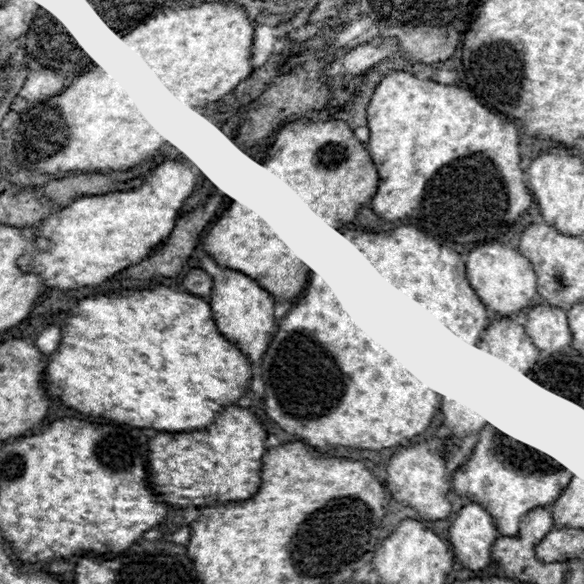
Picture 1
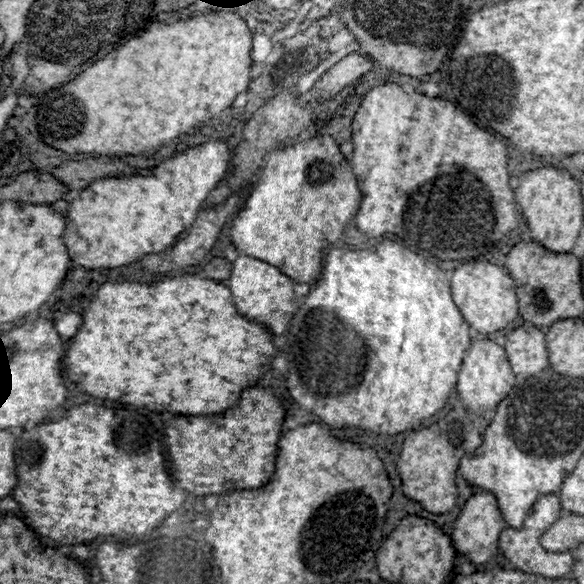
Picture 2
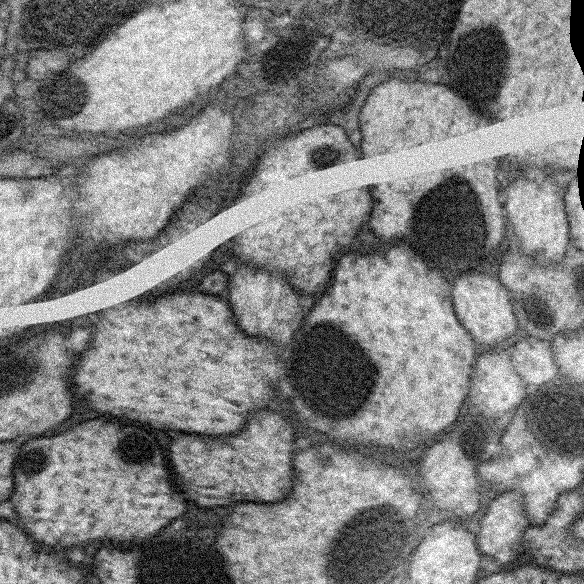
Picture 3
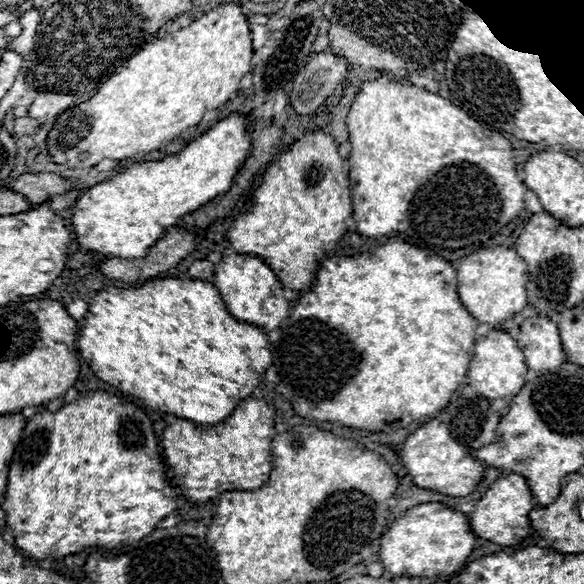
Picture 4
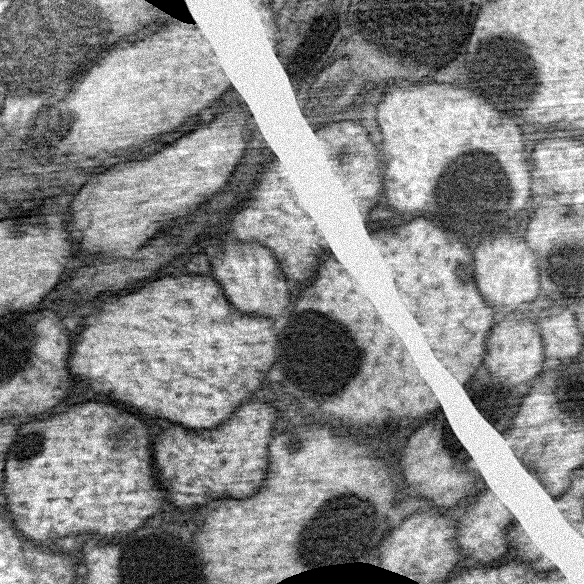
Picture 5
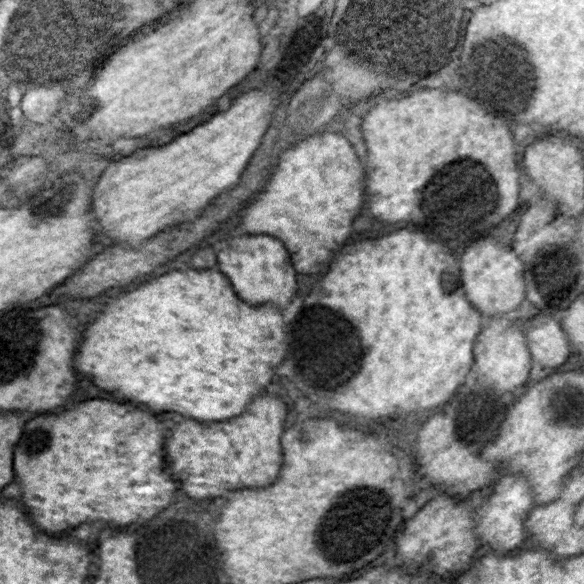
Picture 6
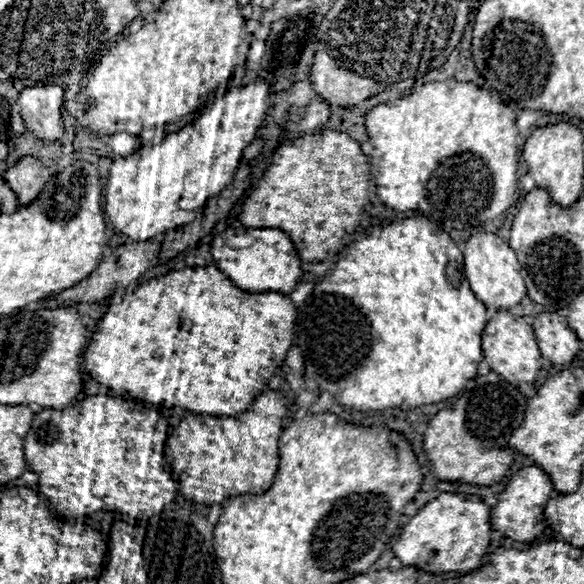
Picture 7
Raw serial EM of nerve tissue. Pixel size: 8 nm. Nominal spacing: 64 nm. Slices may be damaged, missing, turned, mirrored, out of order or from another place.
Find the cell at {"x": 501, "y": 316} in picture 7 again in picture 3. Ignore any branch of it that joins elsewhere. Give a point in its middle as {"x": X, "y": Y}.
{"x": 496, "y": 388}

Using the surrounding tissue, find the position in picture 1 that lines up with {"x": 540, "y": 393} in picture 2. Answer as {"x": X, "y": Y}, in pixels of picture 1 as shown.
{"x": 567, "y": 367}

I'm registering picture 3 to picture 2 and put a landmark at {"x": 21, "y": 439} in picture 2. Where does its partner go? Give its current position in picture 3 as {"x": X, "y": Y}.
{"x": 20, "y": 452}

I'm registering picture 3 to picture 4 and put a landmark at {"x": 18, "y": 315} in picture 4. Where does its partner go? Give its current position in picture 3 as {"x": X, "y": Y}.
{"x": 22, "y": 347}

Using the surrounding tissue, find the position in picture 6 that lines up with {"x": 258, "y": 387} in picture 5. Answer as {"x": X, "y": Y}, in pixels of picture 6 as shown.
{"x": 267, "y": 381}

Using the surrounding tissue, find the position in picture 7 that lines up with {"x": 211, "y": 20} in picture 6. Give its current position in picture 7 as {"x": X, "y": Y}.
{"x": 195, "y": 17}

